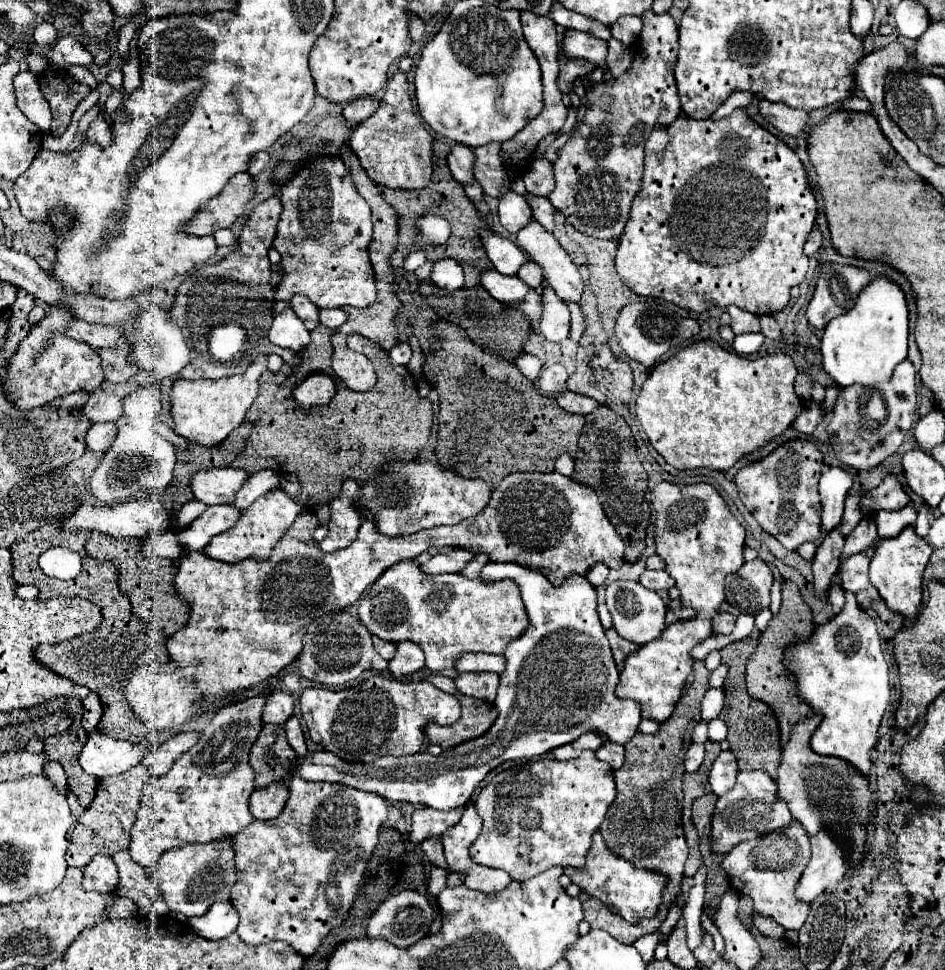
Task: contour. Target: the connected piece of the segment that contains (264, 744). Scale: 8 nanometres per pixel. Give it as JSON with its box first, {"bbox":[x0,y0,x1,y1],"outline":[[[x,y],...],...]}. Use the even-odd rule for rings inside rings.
{"bbox":[249,724,297,788],"outline":[[[263,724],[259,738],[255,740],[251,752],[249,752],[249,764],[255,772],[255,788],[267,788],[269,784],[285,784],[285,778],[291,776],[291,764],[297,762],[297,754],[293,754],[293,748],[289,746],[285,738],[285,728],[283,726],[269,726]]]}

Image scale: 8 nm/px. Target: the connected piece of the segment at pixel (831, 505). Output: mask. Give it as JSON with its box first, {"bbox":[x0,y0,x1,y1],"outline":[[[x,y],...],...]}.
{"bbox":[819,468,853,534],"outline":[[[827,468],[819,480],[821,494],[821,532],[827,534],[839,526],[845,508],[845,496],[853,484],[853,478],[843,468]]]}

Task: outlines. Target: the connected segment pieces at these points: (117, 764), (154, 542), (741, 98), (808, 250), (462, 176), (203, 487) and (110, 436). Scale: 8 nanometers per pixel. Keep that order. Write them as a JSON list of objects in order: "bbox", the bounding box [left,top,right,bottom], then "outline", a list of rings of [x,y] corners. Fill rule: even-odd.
[{"bbox":[81,732,143,778],"outline":[[[91,732],[87,744],[81,750],[83,770],[97,778],[121,774],[137,766],[141,758],[143,750],[137,744],[115,740],[101,732]]]},{"bbox":[141,532,181,560],"outline":[[[173,532],[145,536],[141,540],[141,546],[143,546],[145,556],[159,556],[159,558],[171,558],[171,560],[181,556],[181,546]]]},{"bbox":[711,92,754,120],"outline":[[[734,92],[729,98],[712,114],[711,120],[718,120],[730,115],[735,109],[746,107],[754,98],[750,92]]]},{"bbox":[805,226,821,256],"outline":[[[815,226],[815,230],[809,234],[809,238],[805,242],[805,254],[807,256],[813,256],[819,250],[819,246],[821,246],[821,234],[819,234],[819,230]]]},{"bbox":[447,146,473,184],"outline":[[[453,146],[447,154],[447,164],[449,164],[449,170],[451,170],[451,176],[455,180],[459,180],[461,184],[467,184],[473,180],[473,152],[467,148],[467,146]]]},{"bbox":[189,468,249,504],"outline":[[[209,468],[197,472],[191,478],[189,488],[193,496],[205,504],[229,504],[247,478],[249,476],[243,470]]]},{"bbox":[85,422,117,452],"outline":[[[113,422],[93,424],[87,432],[85,442],[93,452],[105,452],[113,444],[115,436],[117,436],[117,426]]]}]

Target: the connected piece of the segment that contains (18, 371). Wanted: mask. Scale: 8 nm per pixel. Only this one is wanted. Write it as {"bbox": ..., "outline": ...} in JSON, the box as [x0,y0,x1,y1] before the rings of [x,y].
{"bbox":[3,306,105,410],"outline":[[[53,306],[51,312],[45,314],[45,318],[21,342],[17,354],[11,356],[9,380],[5,382],[3,390],[9,392],[17,408],[21,410],[37,408],[49,400],[79,390],[93,392],[105,380],[101,370],[101,358],[95,356],[95,350],[89,344],[77,342],[73,338],[65,338],[65,326],[69,326],[69,320],[73,320],[73,314],[69,314],[69,310],[65,312],[63,308]]]}

